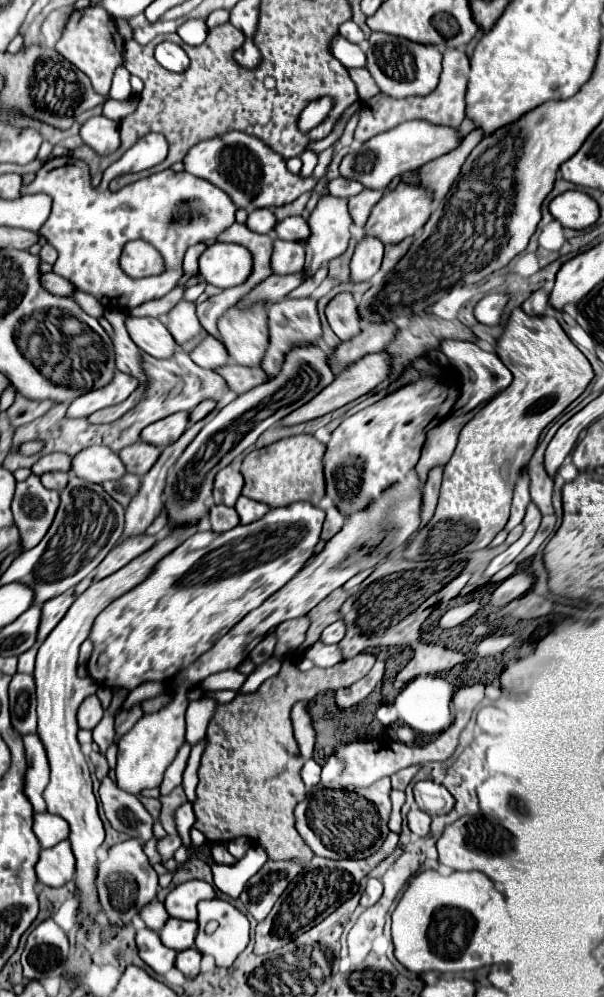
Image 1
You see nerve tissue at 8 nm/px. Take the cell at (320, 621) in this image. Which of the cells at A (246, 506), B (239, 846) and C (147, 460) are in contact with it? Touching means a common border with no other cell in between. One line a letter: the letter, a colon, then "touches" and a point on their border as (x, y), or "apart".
A: apart
B: touches (244, 836)
C: apart

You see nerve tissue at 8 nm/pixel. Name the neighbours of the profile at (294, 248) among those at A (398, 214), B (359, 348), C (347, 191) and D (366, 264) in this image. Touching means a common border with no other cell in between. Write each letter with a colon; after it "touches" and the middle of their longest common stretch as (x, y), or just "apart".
A: apart
B: apart
C: apart
D: apart

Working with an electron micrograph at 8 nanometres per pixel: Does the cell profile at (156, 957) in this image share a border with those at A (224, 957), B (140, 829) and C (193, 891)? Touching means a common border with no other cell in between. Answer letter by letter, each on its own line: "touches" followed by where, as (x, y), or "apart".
A: apart
B: apart
C: apart

